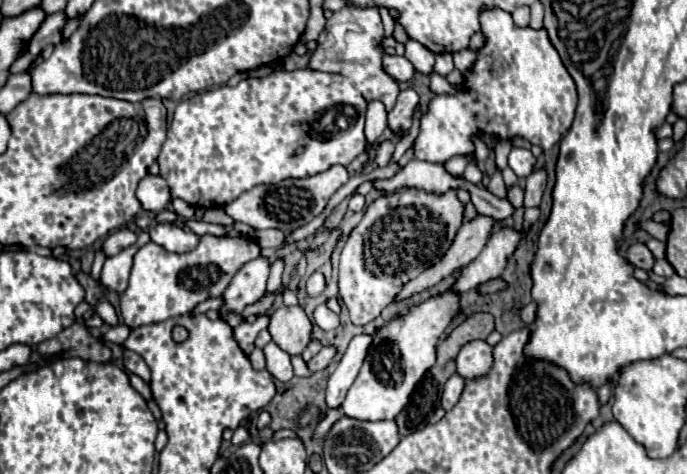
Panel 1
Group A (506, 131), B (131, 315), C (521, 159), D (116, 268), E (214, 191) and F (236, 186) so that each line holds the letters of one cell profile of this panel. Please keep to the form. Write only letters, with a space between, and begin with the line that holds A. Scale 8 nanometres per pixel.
A
B
C
D
E F

